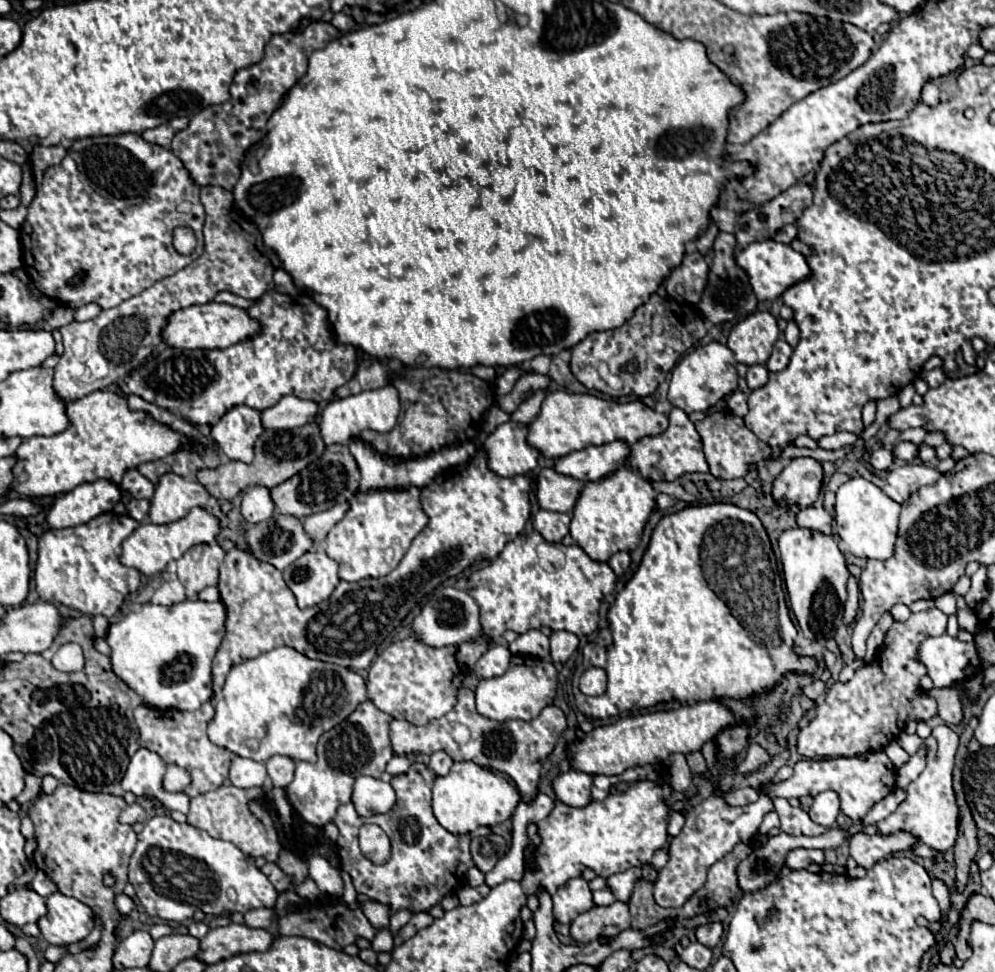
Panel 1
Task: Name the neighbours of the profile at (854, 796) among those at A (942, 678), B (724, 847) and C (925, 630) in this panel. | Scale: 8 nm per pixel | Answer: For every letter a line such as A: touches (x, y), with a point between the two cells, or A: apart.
A: apart
B: touches (766, 794)
C: touches (855, 755)

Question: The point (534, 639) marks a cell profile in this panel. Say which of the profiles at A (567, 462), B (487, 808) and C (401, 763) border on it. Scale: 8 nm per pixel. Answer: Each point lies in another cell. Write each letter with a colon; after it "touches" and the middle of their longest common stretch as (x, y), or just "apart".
A: apart
B: apart
C: apart

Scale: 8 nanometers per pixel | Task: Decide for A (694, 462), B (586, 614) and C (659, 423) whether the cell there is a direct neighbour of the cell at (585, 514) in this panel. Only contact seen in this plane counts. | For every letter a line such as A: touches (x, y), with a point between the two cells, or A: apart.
A: touches (646, 479)
B: touches (588, 555)
C: apart

